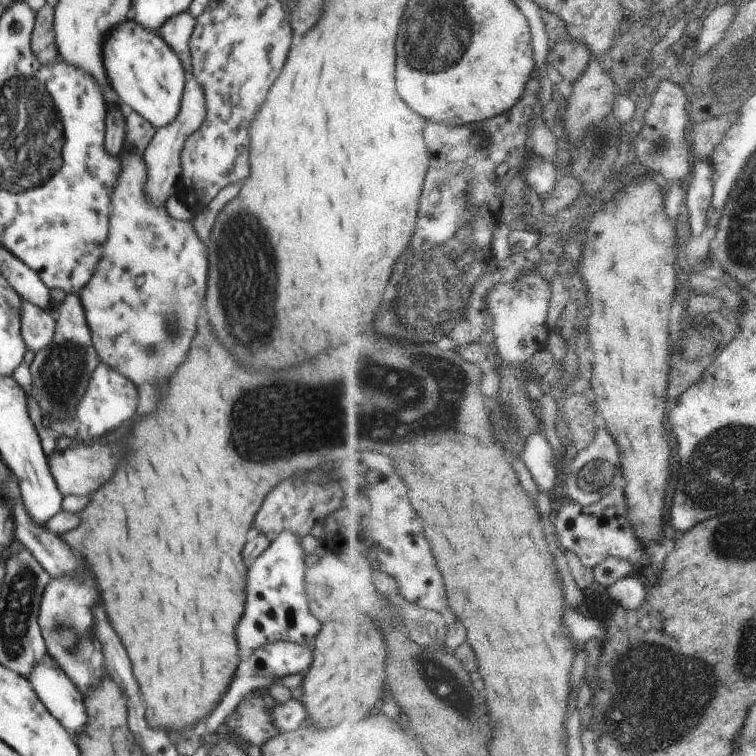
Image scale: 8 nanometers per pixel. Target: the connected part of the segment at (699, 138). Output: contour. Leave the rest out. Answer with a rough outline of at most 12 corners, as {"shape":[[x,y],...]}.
{"shape":[[741,110],[692,125],[696,162],[712,162]]}

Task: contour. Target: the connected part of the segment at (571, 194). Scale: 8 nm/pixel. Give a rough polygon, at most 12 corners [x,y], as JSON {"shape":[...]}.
{"shape":[[577,171],[561,176],[543,198],[544,212],[556,216],[580,198]]}

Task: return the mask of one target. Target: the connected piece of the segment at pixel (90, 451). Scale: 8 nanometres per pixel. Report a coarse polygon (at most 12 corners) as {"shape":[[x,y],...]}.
{"shape":[[73,444],[49,468],[61,496],[86,496],[106,484],[116,446]]}

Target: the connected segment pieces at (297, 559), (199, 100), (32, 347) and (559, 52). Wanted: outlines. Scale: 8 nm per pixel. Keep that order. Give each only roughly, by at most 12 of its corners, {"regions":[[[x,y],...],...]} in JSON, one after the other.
{"regions":[[[283,531],[250,566],[236,626],[244,657],[312,646],[301,540]],[[185,83],[178,117],[142,157],[143,194],[163,209],[181,176],[186,140],[205,118],[202,86]],[[21,300],[21,334],[27,350],[46,348],[55,314]],[[569,38],[549,63],[575,86],[588,70],[590,47]]]}

